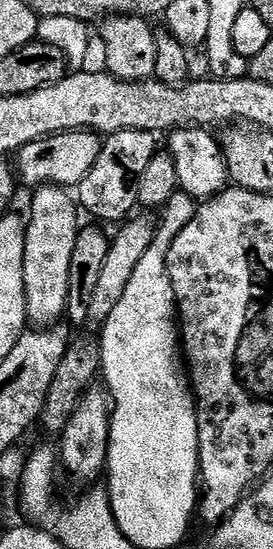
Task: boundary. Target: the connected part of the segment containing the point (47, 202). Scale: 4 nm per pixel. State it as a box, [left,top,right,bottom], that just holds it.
[24,186,82,326]

